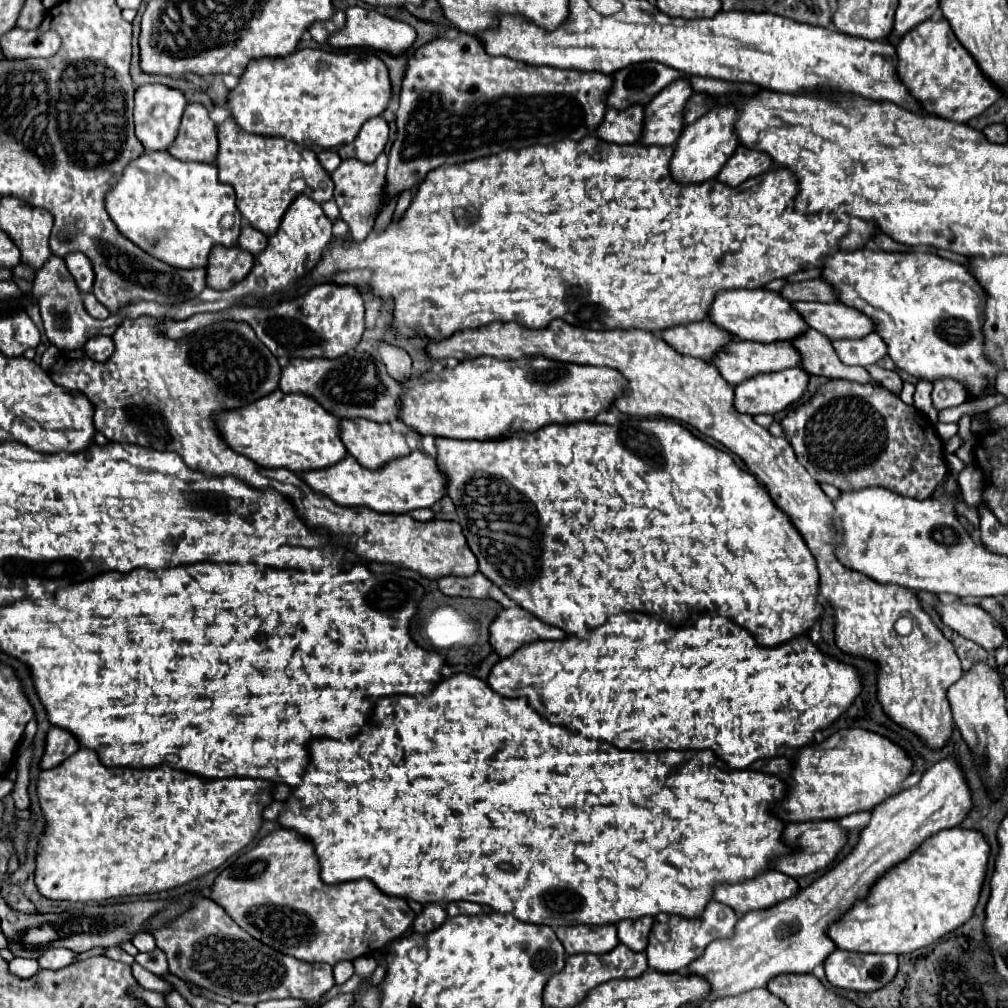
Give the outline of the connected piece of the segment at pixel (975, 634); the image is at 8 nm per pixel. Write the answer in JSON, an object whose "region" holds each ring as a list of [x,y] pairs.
{"region":[[[953,601],[953,603],[939,603],[937,611],[945,625],[955,629],[965,639],[975,641],[989,653],[1007,643],[1005,629],[1001,627],[1001,623],[993,619],[987,611],[983,611],[979,605],[965,605]]]}

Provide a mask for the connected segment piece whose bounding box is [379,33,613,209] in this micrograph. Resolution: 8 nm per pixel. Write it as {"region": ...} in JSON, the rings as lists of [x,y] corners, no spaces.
{"region":[[[459,33],[453,39],[435,39],[415,51],[409,59],[407,73],[401,87],[397,109],[397,139],[389,151],[387,179],[381,195],[381,209],[385,209],[403,191],[421,185],[429,171],[439,165],[463,163],[477,157],[493,155],[503,149],[521,149],[533,143],[553,143],[557,139],[583,139],[595,135],[605,117],[605,99],[609,99],[613,75],[599,72],[537,67],[509,57],[489,55],[481,41],[473,35]]]}

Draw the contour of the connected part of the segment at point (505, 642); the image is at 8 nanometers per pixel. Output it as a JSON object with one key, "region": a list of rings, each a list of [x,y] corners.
{"region":[[[515,607],[515,609],[503,609],[497,619],[489,627],[491,639],[489,643],[499,653],[499,657],[513,655],[519,647],[539,641],[539,639],[565,639],[567,633],[559,627],[551,627],[541,623],[535,615],[529,611]]]}

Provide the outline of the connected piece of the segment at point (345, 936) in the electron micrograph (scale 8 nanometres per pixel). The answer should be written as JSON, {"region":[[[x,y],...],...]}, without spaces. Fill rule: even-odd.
{"region":[[[277,829],[269,833],[253,849],[241,853],[233,865],[223,869],[211,887],[211,899],[219,903],[225,911],[229,911],[229,915],[251,937],[261,939],[265,945],[271,945],[273,949],[307,963],[323,961],[329,965],[337,965],[345,959],[353,961],[361,955],[371,955],[389,945],[391,941],[403,937],[415,919],[415,911],[409,907],[407,899],[385,895],[369,879],[335,885],[323,883],[313,843],[287,829]]]}

